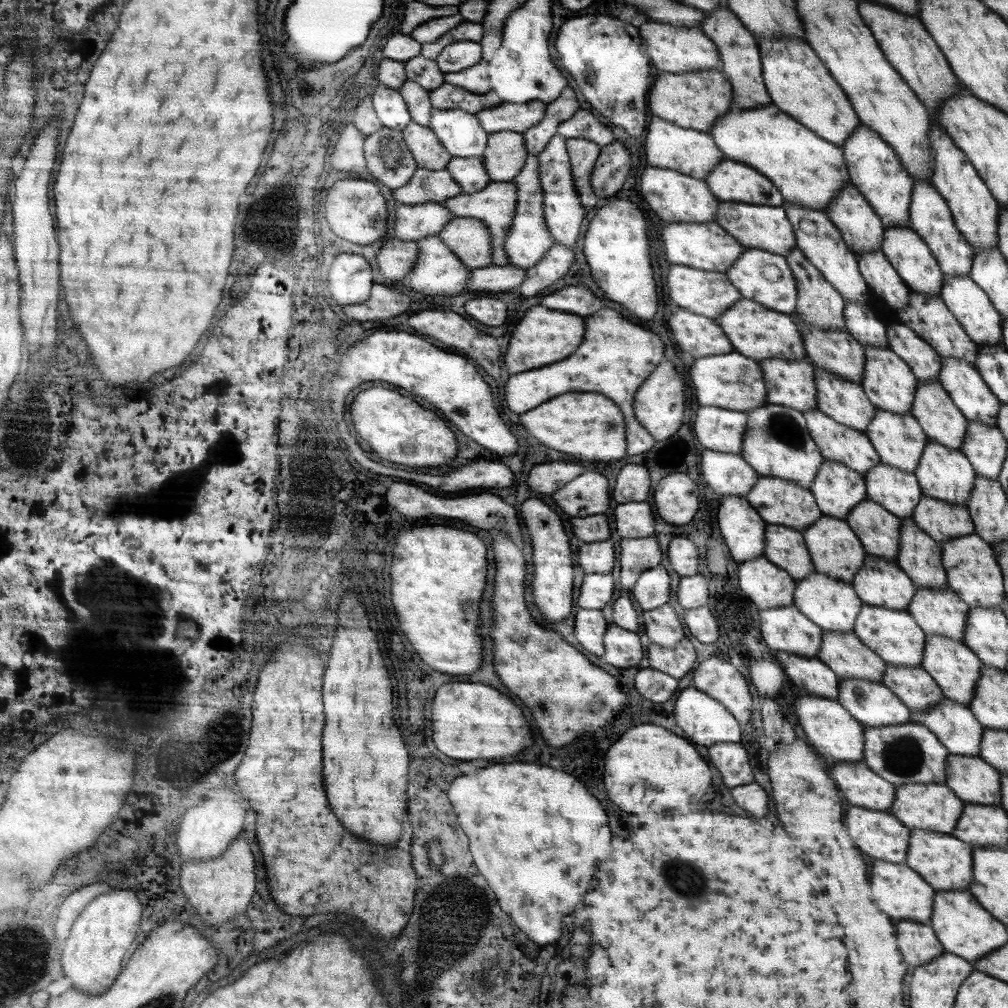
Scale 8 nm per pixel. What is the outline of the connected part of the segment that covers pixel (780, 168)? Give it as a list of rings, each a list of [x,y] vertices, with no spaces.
[[[776,105],[747,110],[733,108],[716,120],[709,134],[716,141],[717,148],[724,153],[725,159],[731,158],[732,161],[750,165],[757,172],[763,172],[769,180],[773,180],[773,184],[781,188],[780,194],[783,196],[784,203],[825,212],[828,210],[828,204],[832,204],[838,192],[849,183],[847,161],[841,148],[817,136],[788,113],[781,112]]]

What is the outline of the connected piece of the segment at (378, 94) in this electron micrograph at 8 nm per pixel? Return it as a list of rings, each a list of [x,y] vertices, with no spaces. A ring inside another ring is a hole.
[[[379,83],[370,98],[373,110],[383,127],[402,132],[412,121],[405,101],[398,91]]]

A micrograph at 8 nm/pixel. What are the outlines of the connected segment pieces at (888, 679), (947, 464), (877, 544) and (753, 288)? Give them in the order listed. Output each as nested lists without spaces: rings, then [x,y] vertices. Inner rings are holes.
[[[889,664],[881,683],[896,694],[911,712],[925,712],[939,704],[944,698],[936,681],[920,667],[911,668]]]
[[[928,441],[921,455],[920,464],[914,473],[919,481],[921,491],[925,496],[935,500],[943,500],[947,504],[966,505],[975,486],[976,472],[972,464],[964,456],[963,452],[956,449],[945,448],[936,441]]]
[[[866,498],[852,508],[846,521],[856,533],[866,554],[896,564],[900,551],[900,518],[876,501]]]
[[[745,249],[725,274],[740,291],[743,299],[756,301],[757,304],[764,305],[765,308],[790,316],[796,312],[796,279],[792,269],[788,267],[788,261],[785,260],[785,257],[779,256],[777,253],[765,252],[764,249]],[[771,266],[779,272],[779,276],[775,280],[767,278],[767,272],[769,274],[775,272]]]

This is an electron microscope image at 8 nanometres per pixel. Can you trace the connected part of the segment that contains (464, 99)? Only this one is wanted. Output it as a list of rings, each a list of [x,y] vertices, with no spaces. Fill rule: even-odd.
[[[445,82],[441,83],[439,88],[431,90],[429,96],[432,108],[461,109],[473,114],[493,106],[499,106],[503,102],[495,92],[487,92],[487,94],[477,96],[464,88]]]

